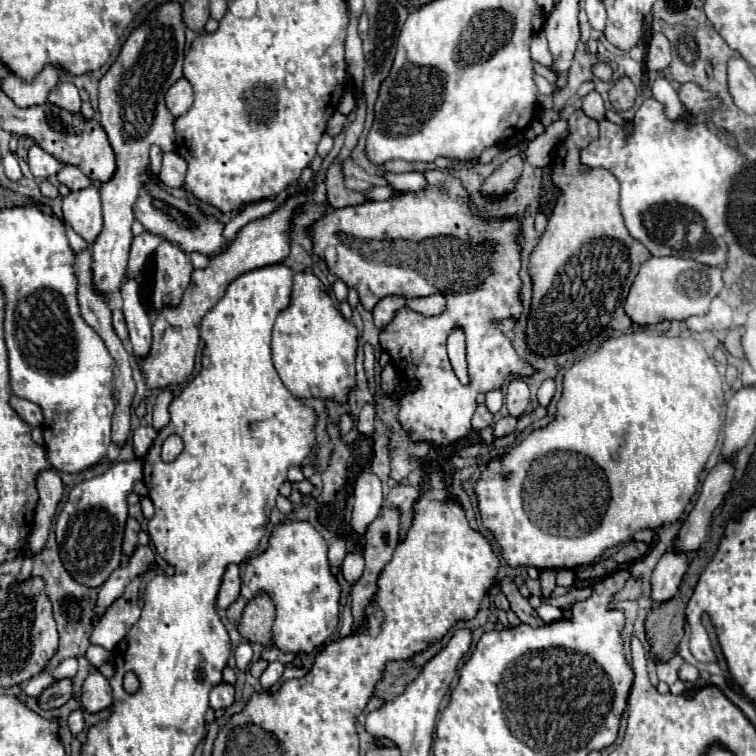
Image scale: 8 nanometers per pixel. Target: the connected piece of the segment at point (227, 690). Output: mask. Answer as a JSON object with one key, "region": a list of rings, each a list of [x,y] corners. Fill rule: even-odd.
{"region":[[[221,682],[219,686],[213,688],[211,696],[209,696],[209,706],[213,710],[217,708],[229,708],[233,704],[233,698],[235,698],[235,686],[233,684],[227,684],[227,682]]]}

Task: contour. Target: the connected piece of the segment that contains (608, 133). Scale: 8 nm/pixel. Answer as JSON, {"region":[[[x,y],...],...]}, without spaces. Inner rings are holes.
{"region":[[[683,84],[679,88],[679,98],[691,114],[687,122],[683,120],[667,120],[663,114],[663,106],[649,98],[641,104],[633,118],[633,132],[623,136],[621,126],[615,126],[609,120],[601,120],[601,134],[587,148],[581,150],[581,162],[587,160],[591,168],[609,168],[619,184],[621,184],[621,214],[627,230],[639,242],[647,246],[653,256],[677,256],[691,258],[695,262],[703,262],[707,266],[715,266],[719,270],[727,268],[729,248],[725,244],[727,232],[727,204],[729,204],[729,188],[737,174],[743,170],[743,156],[729,144],[721,142],[715,132],[707,128],[707,114],[711,108],[719,106],[717,98],[703,92],[697,84]]]}

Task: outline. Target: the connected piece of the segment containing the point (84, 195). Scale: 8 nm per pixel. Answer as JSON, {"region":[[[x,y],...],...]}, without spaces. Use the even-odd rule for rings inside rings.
{"region":[[[95,186],[71,192],[63,198],[63,220],[89,244],[101,234],[103,216],[101,216],[101,202],[99,190]]]}

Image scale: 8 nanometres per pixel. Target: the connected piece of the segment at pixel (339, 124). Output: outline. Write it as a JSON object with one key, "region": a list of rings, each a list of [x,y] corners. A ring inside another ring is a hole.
{"region":[[[335,112],[331,118],[329,118],[329,124],[327,124],[327,134],[329,136],[337,136],[347,124],[347,118],[341,114],[341,112]]]}

